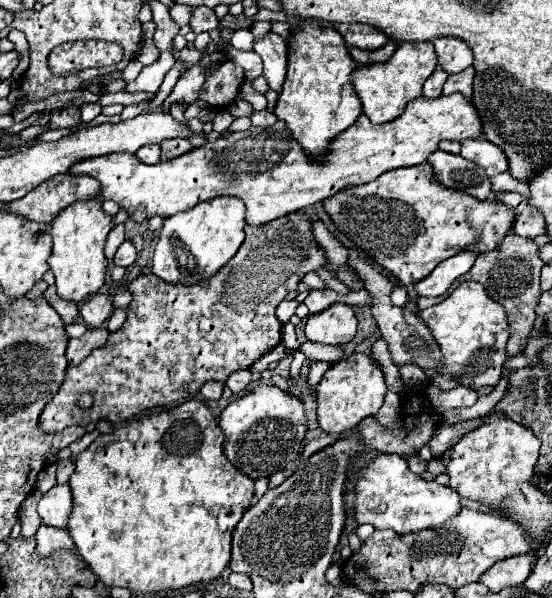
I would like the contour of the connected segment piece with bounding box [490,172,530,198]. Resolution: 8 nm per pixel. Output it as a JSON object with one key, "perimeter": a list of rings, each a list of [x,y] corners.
{"perimeter":[[[508,172],[504,174],[498,174],[498,176],[492,176],[490,178],[490,184],[492,184],[492,192],[494,194],[504,194],[504,192],[518,192],[522,198],[524,196],[530,196],[528,194],[528,184],[524,182],[518,182],[516,178],[512,178]]]}

